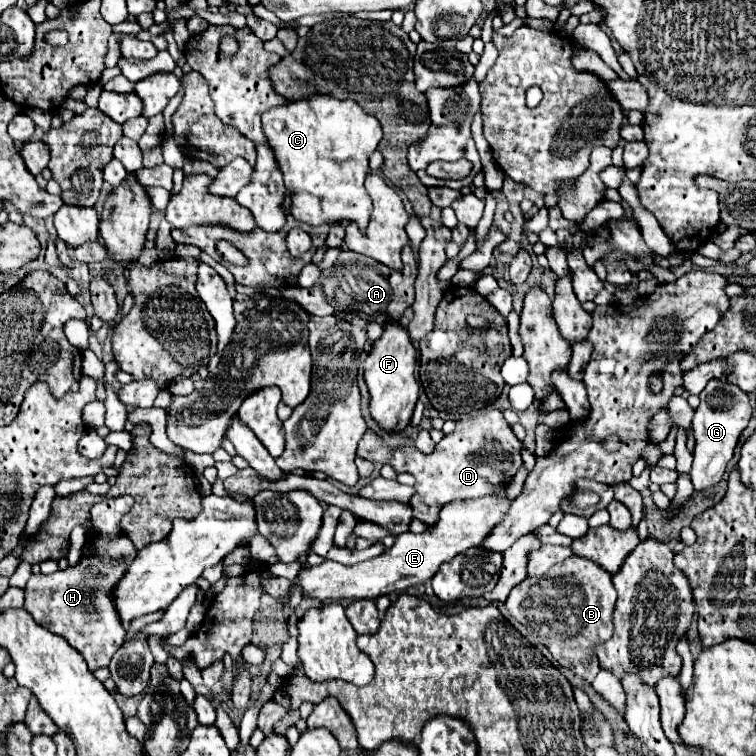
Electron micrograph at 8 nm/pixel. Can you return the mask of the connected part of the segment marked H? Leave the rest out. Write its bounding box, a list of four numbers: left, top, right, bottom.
[24,495,138,671]

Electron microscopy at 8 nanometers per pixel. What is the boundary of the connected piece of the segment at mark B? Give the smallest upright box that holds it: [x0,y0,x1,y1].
[506,555,616,683]

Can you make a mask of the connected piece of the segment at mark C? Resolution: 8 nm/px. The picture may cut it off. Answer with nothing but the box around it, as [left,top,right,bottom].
[262,93,382,233]

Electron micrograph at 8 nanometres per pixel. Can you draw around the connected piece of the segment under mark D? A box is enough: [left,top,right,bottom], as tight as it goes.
[358,409,522,525]

